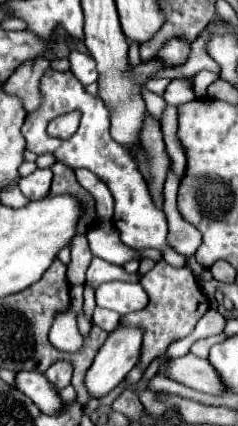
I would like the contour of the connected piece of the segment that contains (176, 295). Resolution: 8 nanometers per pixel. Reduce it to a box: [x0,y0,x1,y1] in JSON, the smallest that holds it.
[121,260,209,370]

